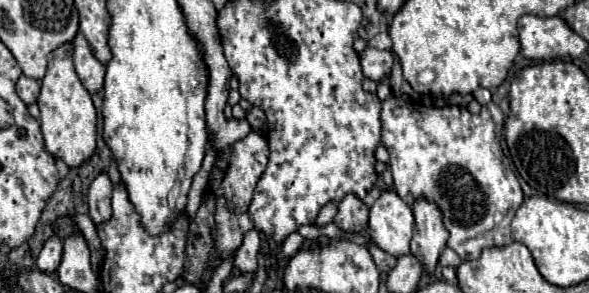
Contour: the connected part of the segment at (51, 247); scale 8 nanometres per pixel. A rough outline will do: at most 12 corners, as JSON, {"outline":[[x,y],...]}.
{"outline":[[59,237],[45,241],[37,269],[53,273],[63,255]]}

